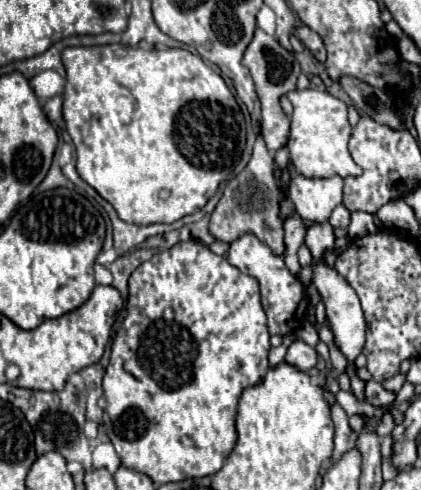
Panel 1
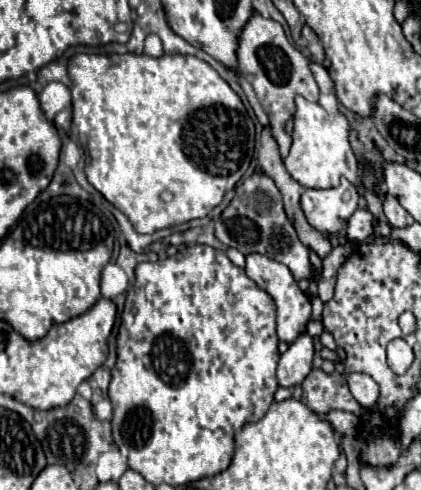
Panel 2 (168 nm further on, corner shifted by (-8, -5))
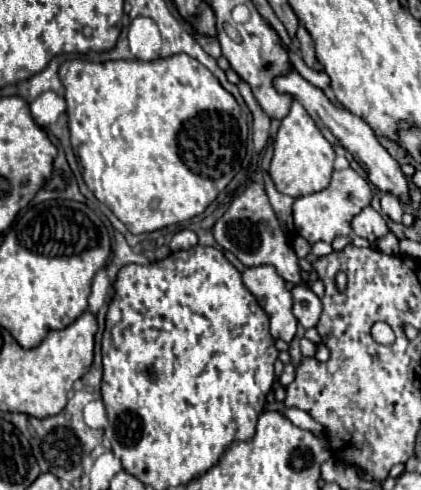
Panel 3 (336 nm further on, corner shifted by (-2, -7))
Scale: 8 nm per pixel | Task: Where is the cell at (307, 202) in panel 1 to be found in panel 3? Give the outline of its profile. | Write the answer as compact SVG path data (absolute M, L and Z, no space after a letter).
M352 167L334 171L330 185L326 189L312 195L298 197L294 201L292 205L294 227L298 235L302 235L310 245L314 245L316 241L332 243L336 237L348 237L352 233L350 223L354 215L358 215L366 205L370 205L370 201L372 201L372 189L364 177L360 177Z

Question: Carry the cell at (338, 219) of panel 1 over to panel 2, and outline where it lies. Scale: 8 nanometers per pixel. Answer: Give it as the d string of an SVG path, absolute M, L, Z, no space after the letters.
M356 209L352 213L352 217L348 219L348 227L346 227L346 235L348 235L350 243L358 243L358 241L370 237L372 231L374 231L372 213L366 209Z

